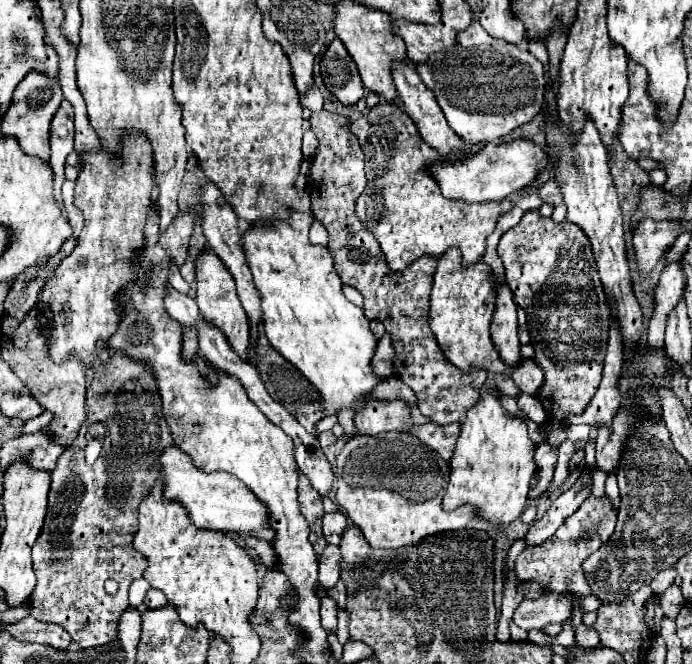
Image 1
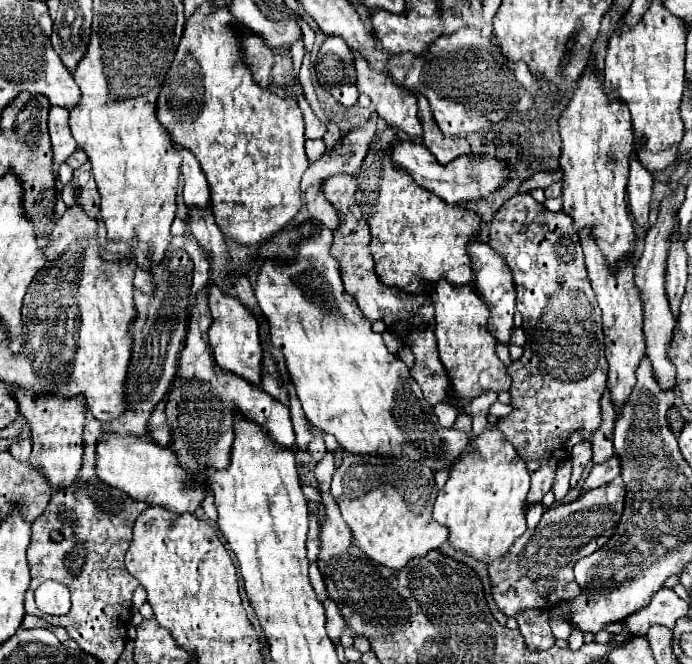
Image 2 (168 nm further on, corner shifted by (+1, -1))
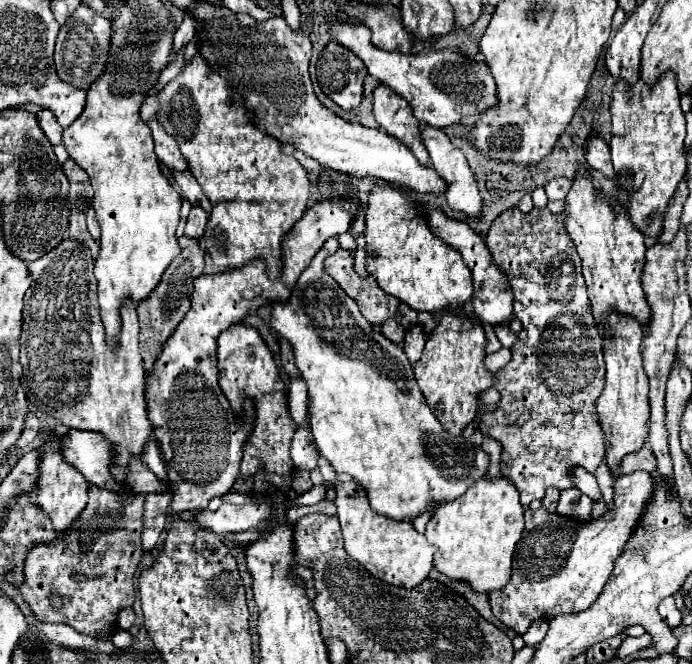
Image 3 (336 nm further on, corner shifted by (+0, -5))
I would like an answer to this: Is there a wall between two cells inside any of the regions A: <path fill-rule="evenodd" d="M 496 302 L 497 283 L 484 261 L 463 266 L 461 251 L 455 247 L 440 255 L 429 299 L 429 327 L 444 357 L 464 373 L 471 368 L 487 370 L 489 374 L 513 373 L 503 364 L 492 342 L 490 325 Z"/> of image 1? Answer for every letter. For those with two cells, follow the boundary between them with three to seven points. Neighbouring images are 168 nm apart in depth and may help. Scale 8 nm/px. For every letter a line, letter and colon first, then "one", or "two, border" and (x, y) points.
A: one

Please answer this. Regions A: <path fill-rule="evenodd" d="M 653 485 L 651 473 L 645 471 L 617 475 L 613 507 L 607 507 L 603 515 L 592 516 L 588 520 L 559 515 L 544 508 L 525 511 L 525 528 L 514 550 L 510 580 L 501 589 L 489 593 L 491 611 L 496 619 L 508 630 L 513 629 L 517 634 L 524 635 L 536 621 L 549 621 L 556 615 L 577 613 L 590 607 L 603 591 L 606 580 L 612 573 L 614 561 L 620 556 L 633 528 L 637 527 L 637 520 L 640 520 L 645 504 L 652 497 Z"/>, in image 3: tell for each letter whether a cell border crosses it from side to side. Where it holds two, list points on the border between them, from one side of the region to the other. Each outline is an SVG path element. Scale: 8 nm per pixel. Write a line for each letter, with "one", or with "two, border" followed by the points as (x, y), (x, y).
A: one

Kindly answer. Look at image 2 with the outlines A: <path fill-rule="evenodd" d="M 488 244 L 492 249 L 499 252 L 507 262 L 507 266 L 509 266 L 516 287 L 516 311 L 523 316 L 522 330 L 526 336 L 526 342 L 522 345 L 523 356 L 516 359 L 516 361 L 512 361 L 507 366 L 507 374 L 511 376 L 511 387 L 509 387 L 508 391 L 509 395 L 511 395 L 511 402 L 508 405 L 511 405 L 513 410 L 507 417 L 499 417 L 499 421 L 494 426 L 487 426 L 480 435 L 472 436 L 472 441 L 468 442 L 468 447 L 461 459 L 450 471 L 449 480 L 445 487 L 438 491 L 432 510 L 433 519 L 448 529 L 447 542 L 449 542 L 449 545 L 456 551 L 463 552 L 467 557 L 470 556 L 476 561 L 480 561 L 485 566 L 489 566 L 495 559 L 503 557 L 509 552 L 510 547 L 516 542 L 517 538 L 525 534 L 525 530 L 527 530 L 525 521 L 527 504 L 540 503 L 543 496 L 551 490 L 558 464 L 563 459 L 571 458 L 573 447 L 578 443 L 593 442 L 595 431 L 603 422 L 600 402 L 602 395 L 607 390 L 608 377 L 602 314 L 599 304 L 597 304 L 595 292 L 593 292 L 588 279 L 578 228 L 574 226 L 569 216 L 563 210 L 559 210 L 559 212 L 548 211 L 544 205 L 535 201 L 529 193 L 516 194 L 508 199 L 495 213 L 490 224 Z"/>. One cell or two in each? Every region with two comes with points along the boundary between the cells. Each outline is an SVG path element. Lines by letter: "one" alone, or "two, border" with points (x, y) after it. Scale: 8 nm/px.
A: two, border (494, 425), (525, 463), (529, 477), (529, 488), (525, 498), (527, 503)

